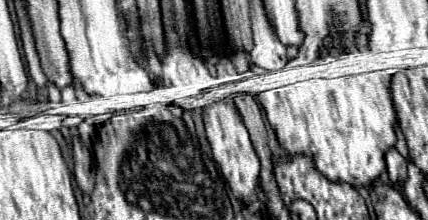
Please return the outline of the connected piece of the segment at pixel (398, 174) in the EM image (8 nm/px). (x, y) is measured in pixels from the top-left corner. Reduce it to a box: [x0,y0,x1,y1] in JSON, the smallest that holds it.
[385,148,407,188]

